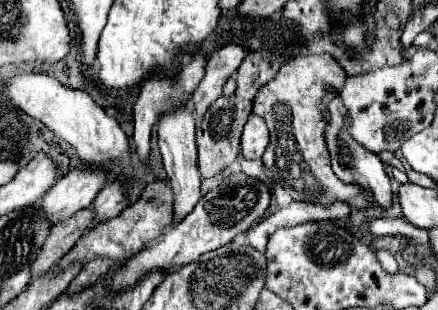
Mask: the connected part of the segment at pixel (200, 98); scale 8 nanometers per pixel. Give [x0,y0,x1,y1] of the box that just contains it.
[192,42,246,114]

